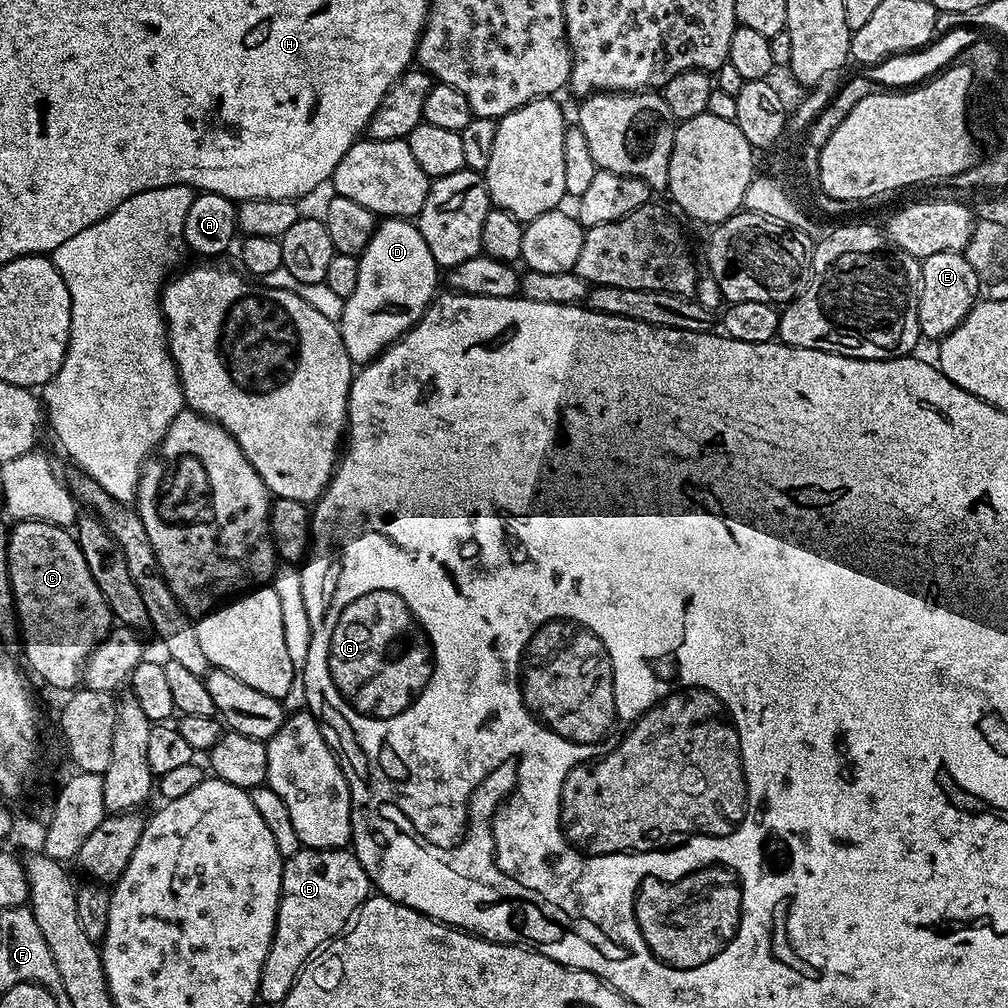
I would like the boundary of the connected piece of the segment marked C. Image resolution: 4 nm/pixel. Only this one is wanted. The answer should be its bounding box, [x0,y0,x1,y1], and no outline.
[8,520,114,690]

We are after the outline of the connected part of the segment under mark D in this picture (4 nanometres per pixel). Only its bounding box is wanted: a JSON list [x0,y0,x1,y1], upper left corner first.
[338,218,438,366]

